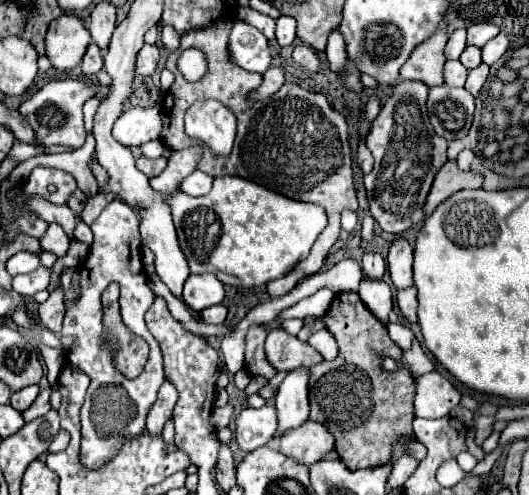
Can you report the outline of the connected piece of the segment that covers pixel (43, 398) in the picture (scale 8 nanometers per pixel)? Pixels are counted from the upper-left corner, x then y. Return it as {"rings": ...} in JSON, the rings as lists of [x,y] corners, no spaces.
{"rings":[[[47,387],[47,389],[41,389],[41,393],[39,393],[39,397],[33,401],[33,405],[23,411],[23,419],[25,419],[27,423],[33,421],[33,419],[37,419],[37,417],[41,417],[41,415],[45,415],[45,413],[51,409],[51,405],[49,405],[49,395],[51,395],[51,389],[49,389],[49,387]]]}

